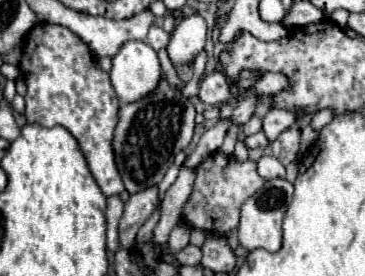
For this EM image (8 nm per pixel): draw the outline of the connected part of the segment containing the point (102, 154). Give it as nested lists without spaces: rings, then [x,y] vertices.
[[[38,23],[24,41],[22,47],[22,59],[20,59],[20,71],[26,79],[28,91],[26,91],[26,119],[30,123],[38,123],[44,127],[54,127],[54,125],[62,125],[66,127],[76,141],[80,143],[86,161],[90,165],[90,171],[96,179],[96,183],[100,185],[102,193],[106,197],[112,195],[120,195],[124,191],[122,179],[118,177],[118,169],[114,165],[114,151],[110,149],[110,137],[114,135],[114,121],[118,121],[118,97],[114,93],[114,87],[110,83],[110,75],[104,73],[102,69],[96,67],[94,55],[90,53],[88,45],[74,35],[70,29],[62,27],[62,25],[50,25],[50,23]]]

